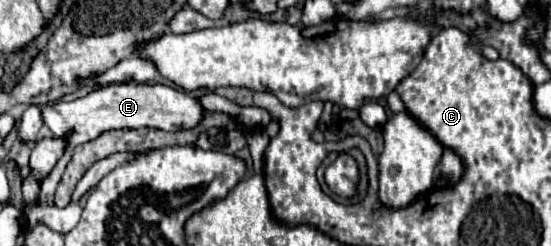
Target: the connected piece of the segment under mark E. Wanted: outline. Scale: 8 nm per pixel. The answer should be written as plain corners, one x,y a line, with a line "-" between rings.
132,81
132,83
104,85
101,89
91,92
90,95
70,101
70,103
48,105
48,107
44,107
42,115
44,115
46,125
52,129
52,133
60,139
66,139
66,151
64,151
62,159
58,161
58,165
52,169
52,173
42,181
40,195
38,195
40,205
46,205
46,203
52,205
56,185
58,185
58,181
64,173
64,165
70,161
70,155
76,145
88,143
112,129
140,129
140,127
154,127
154,129
162,129
162,131
190,129
190,127
198,125
198,119
202,117
202,107
198,107
198,101
181,88

